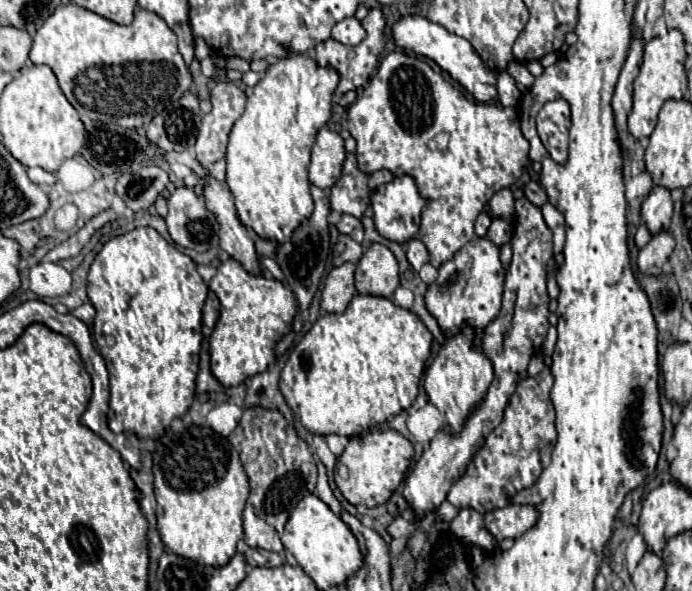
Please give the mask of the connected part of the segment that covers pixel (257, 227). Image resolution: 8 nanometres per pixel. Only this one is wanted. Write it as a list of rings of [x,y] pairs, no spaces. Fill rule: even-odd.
[[[288,50],[286,58],[278,58],[268,66],[264,78],[254,86],[252,96],[246,102],[244,114],[236,120],[230,132],[226,152],[226,182],[234,194],[236,210],[242,224],[250,226],[262,238],[286,242],[292,236],[294,228],[312,212],[308,182],[310,150],[314,146],[318,130],[332,116],[332,96],[338,80],[340,76],[338,72],[334,72],[334,68],[324,68],[312,56]]]

